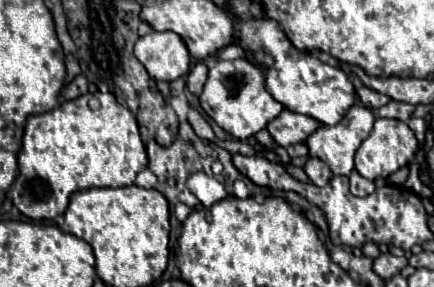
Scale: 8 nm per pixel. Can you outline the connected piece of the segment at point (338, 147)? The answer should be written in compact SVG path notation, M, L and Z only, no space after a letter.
M354 104L336 126L320 126L314 134L308 136L308 140L306 140L308 154L312 158L324 160L334 176L350 176L350 172L354 168L354 152L358 150L358 146L362 144L362 140L370 134L372 124L374 124L372 110L366 108L366 106Z

